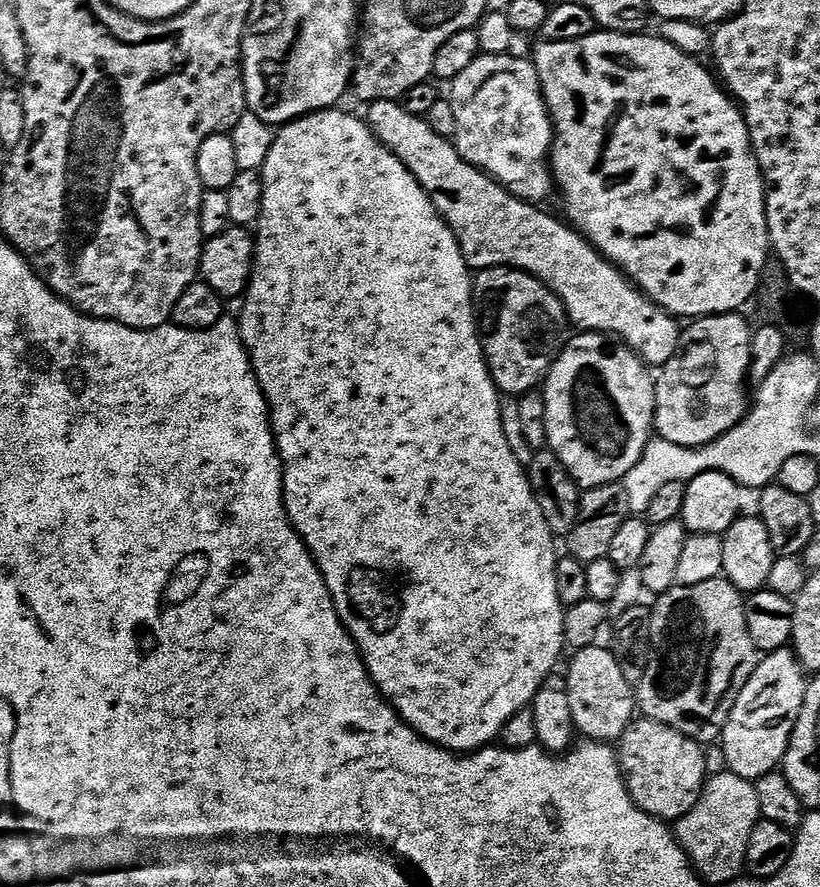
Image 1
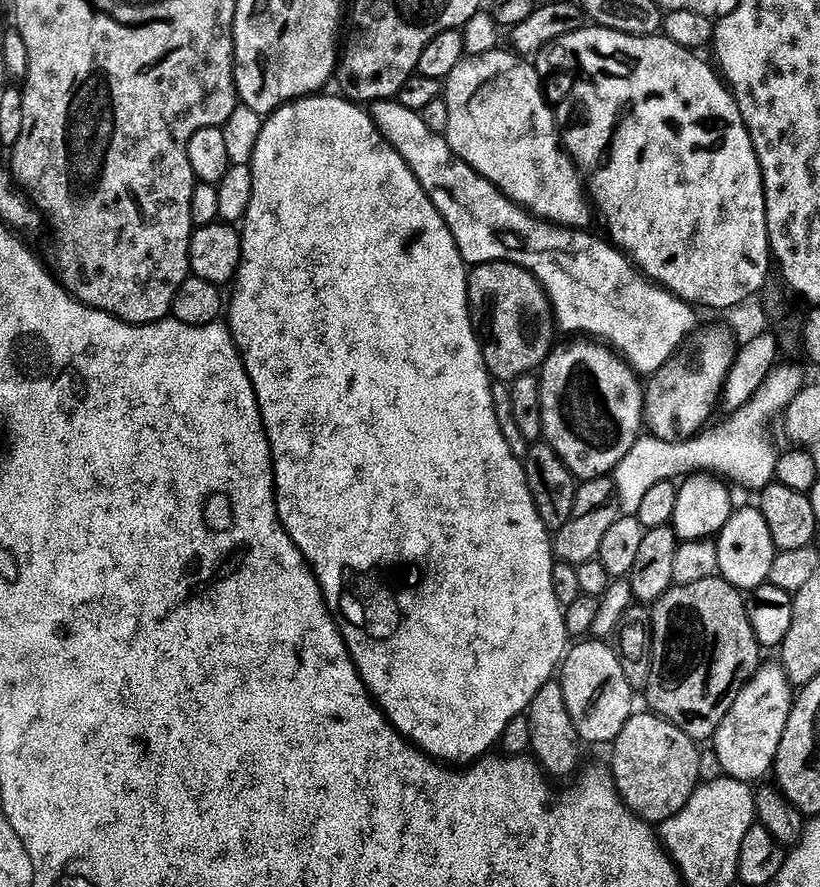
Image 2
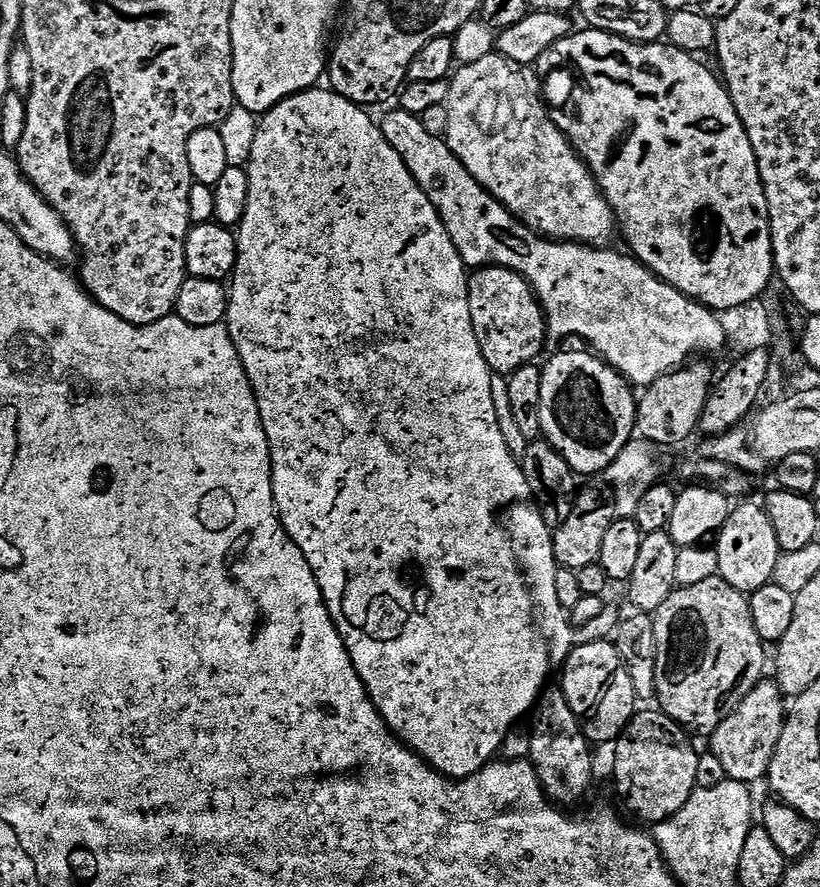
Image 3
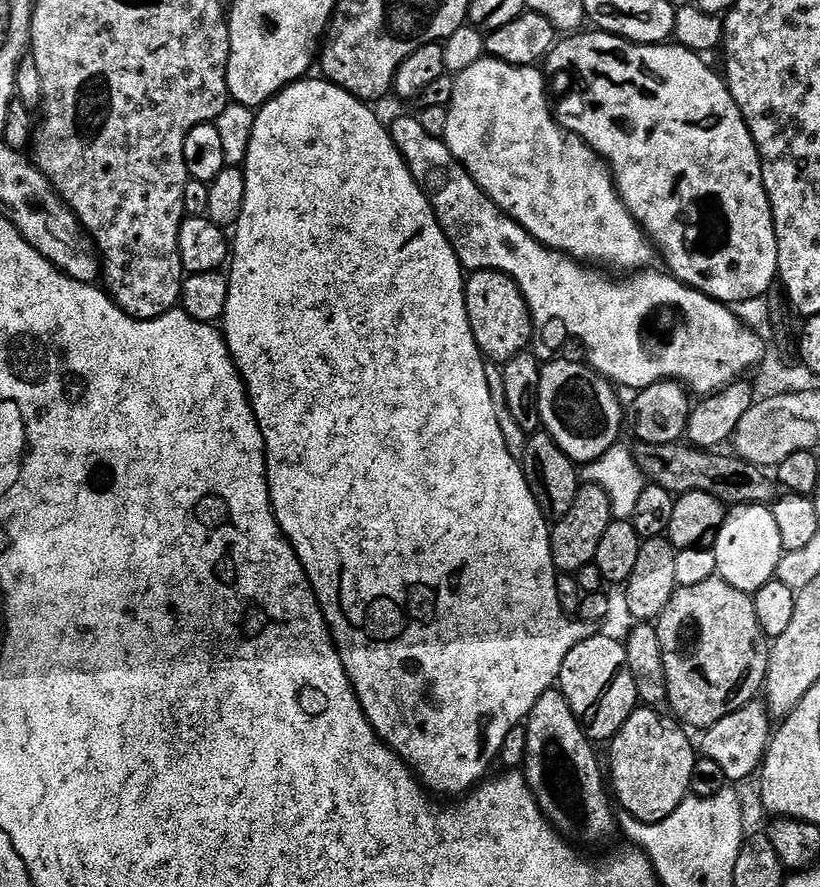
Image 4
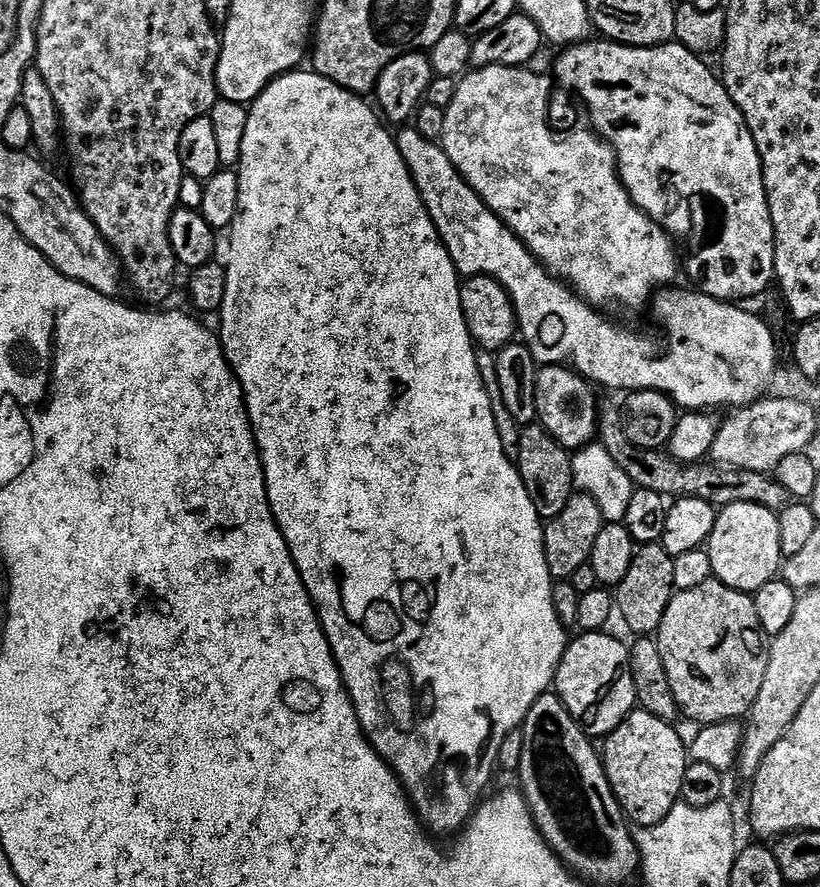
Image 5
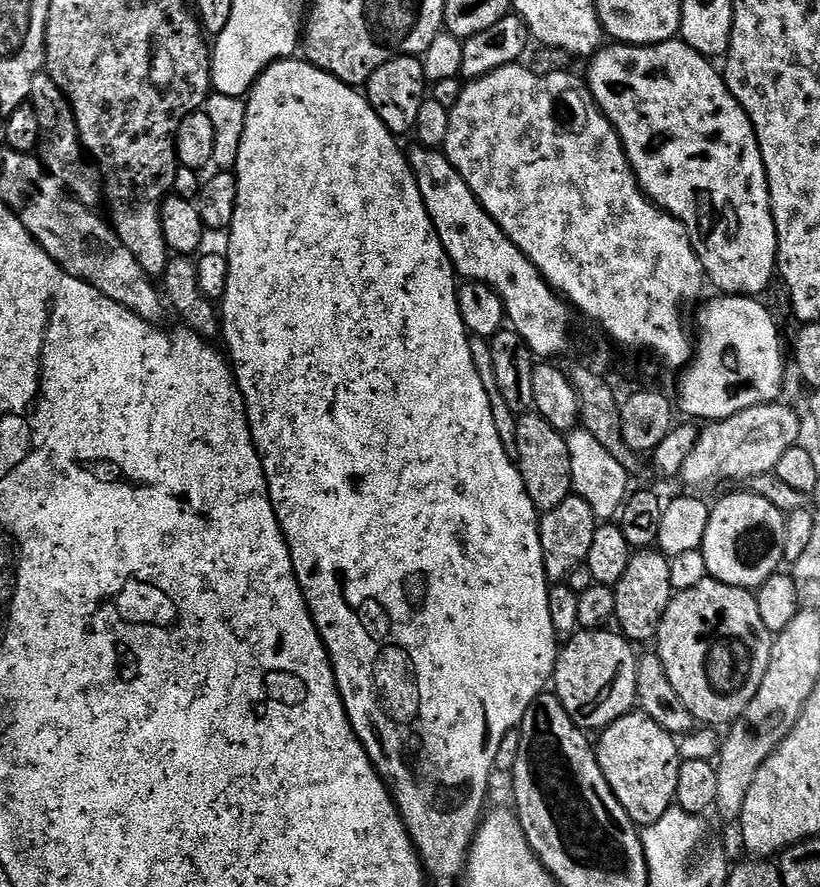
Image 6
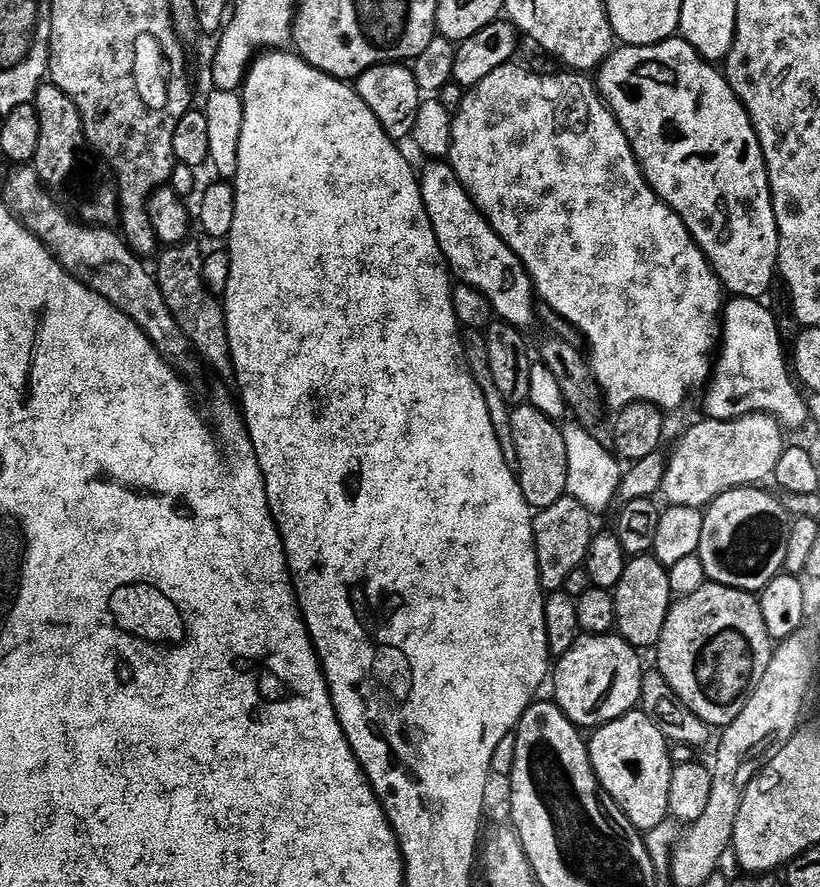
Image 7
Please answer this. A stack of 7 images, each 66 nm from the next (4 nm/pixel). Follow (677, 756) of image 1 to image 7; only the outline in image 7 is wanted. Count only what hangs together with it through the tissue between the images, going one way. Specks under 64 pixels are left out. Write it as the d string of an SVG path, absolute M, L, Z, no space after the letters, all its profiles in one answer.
M633 710L609 724L601 724L591 733L587 741L588 757L592 763L594 774L598 778L601 788L614 798L614 802L630 818L630 822L641 832L647 834L664 821L669 819L668 794L670 792L670 778L672 777L672 754L670 741L654 726L654 722L645 712Z

